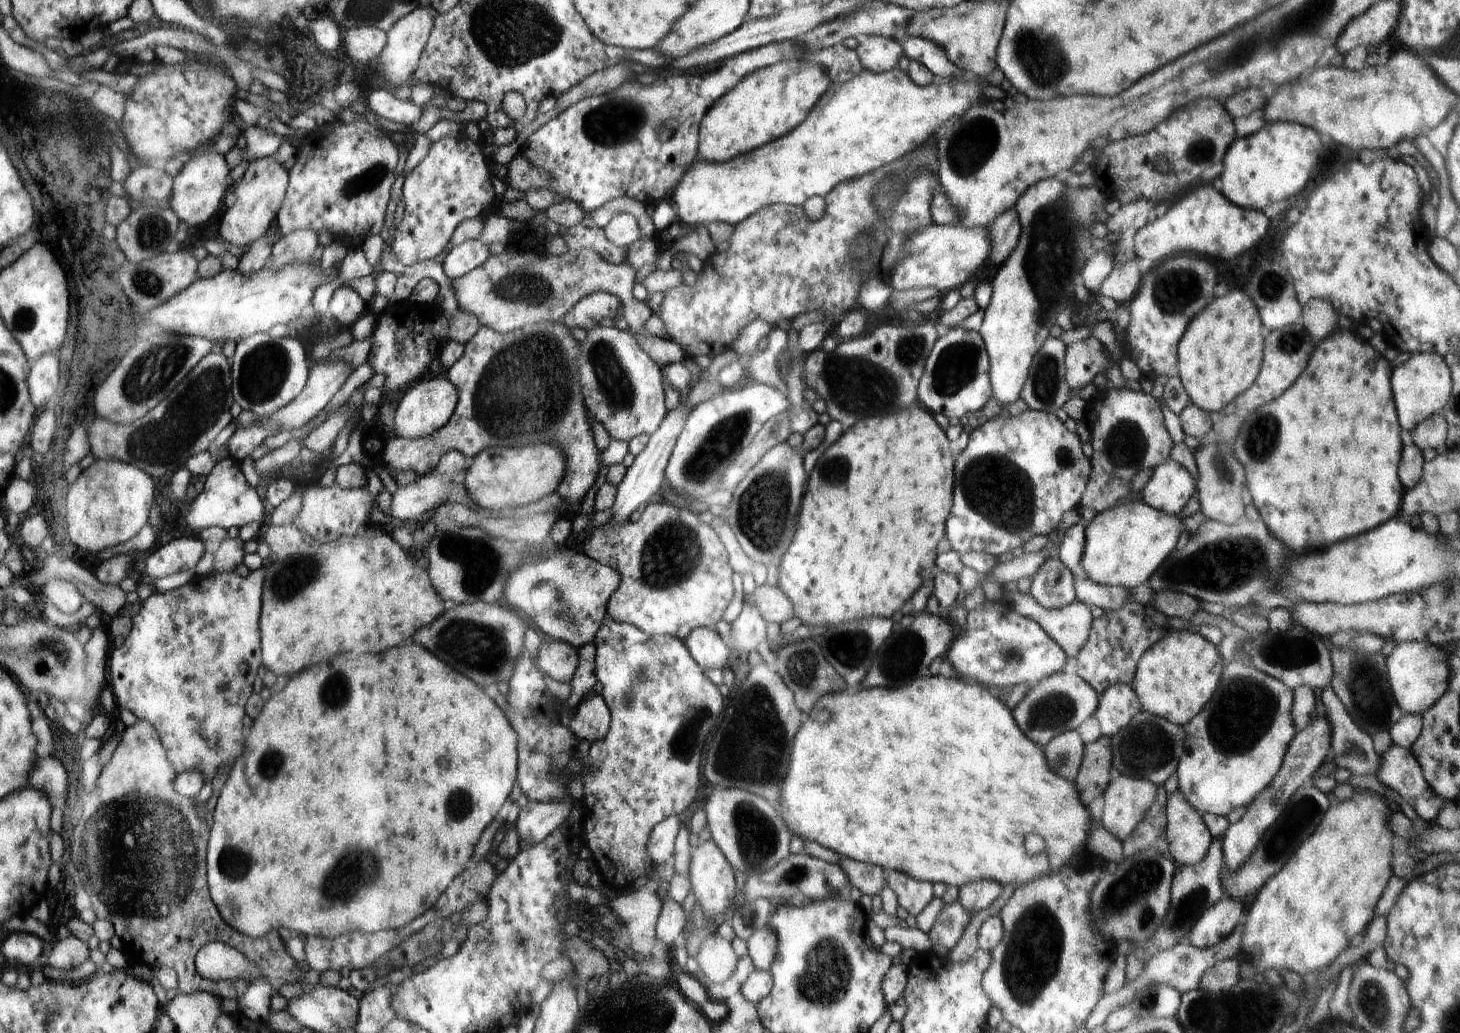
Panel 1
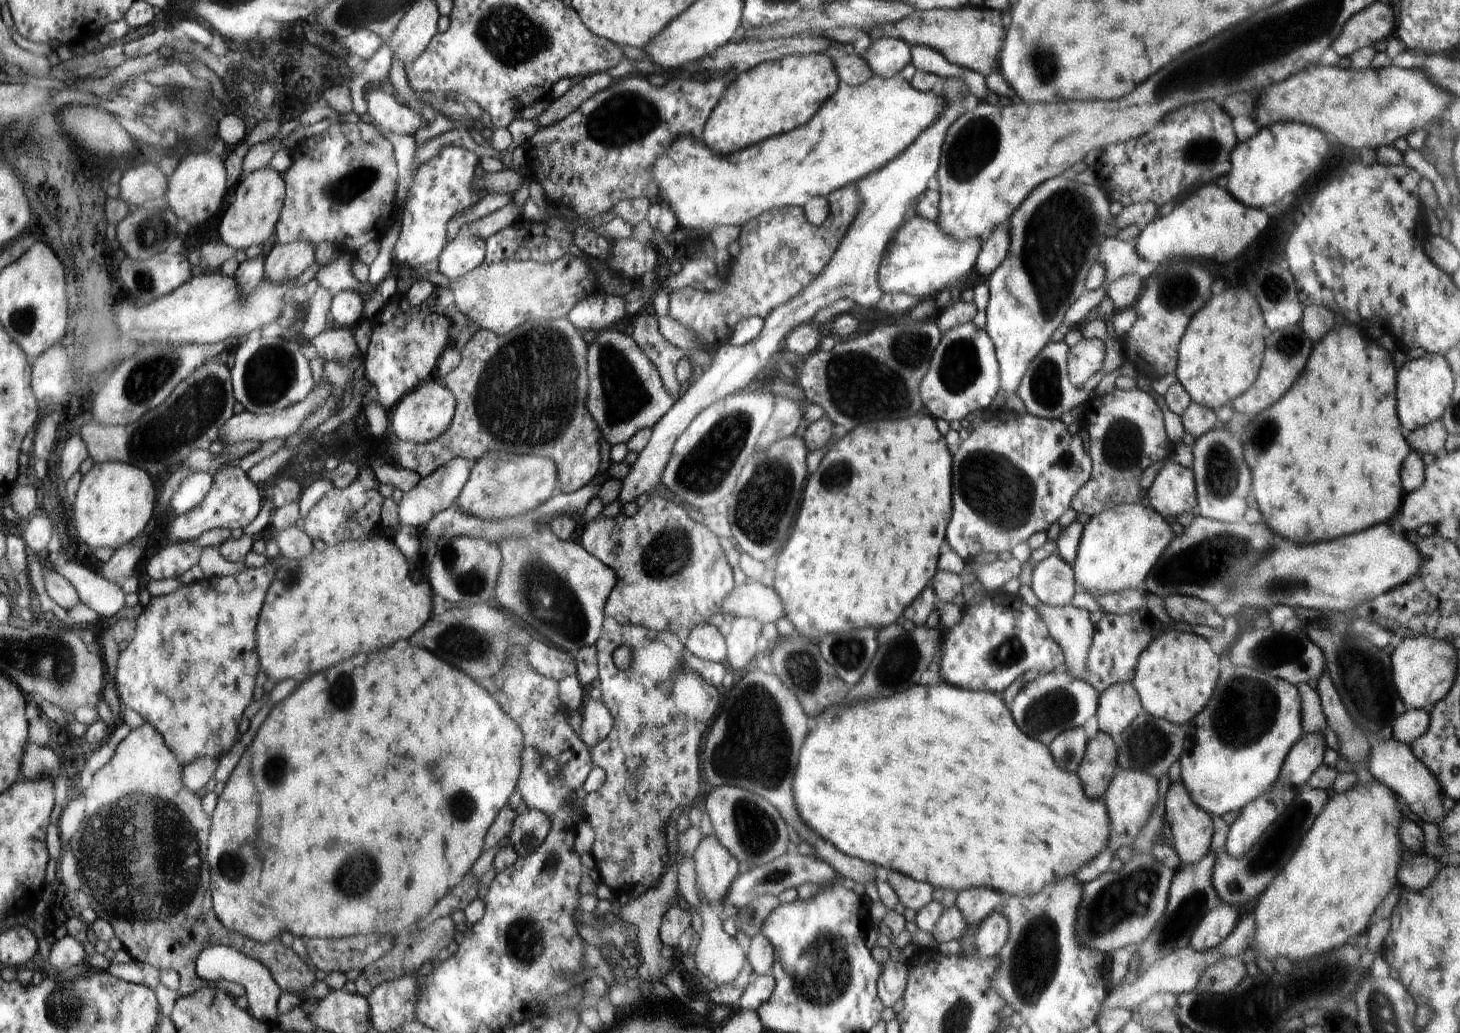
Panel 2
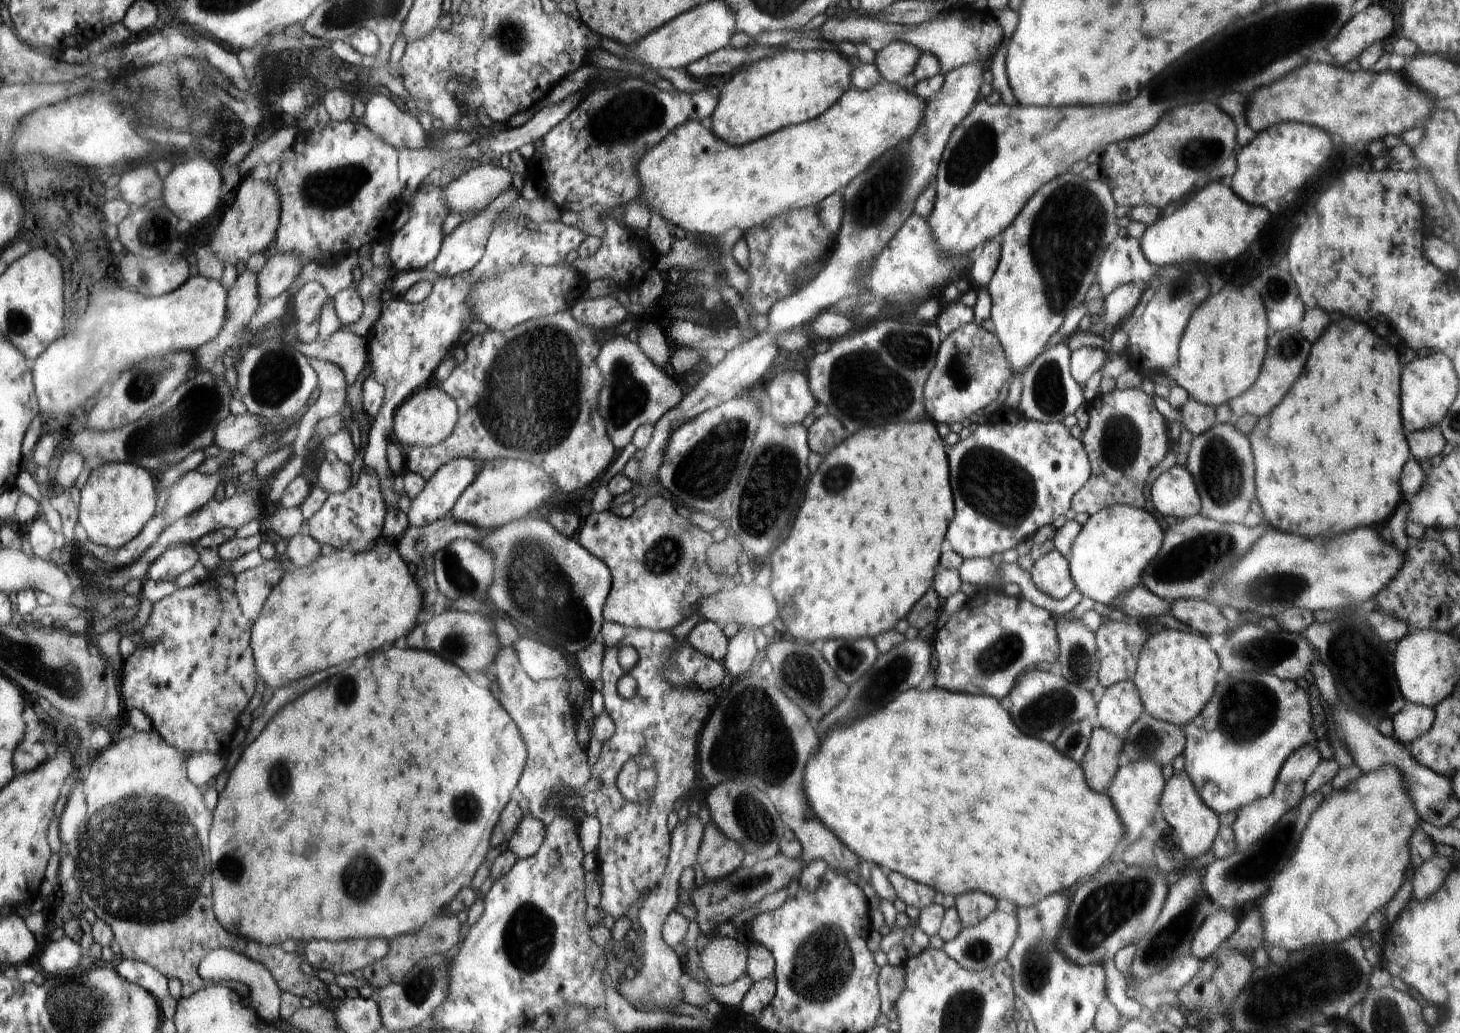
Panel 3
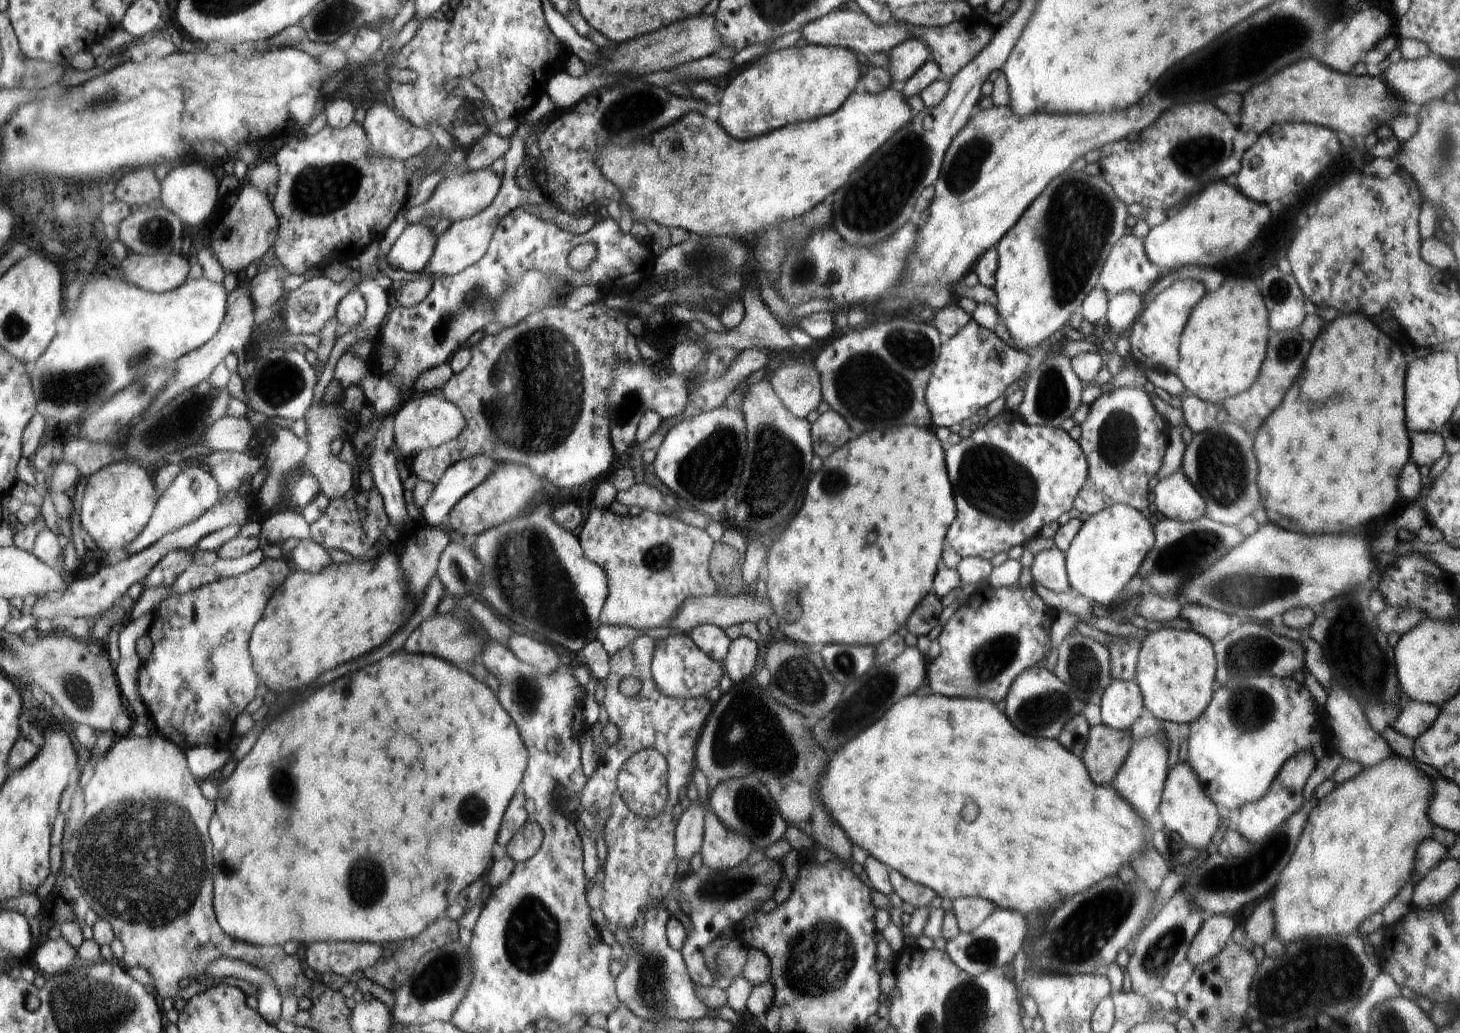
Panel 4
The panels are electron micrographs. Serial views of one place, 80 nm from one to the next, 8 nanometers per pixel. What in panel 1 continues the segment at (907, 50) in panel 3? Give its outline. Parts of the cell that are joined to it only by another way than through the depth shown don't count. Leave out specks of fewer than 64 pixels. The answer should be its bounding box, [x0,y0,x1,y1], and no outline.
[855,35,903,73]

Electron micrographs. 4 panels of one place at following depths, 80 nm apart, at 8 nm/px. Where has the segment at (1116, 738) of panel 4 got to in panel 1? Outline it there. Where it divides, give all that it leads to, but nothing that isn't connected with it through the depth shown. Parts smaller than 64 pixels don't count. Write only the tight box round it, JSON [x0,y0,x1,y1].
[1074,736,1112,807]

